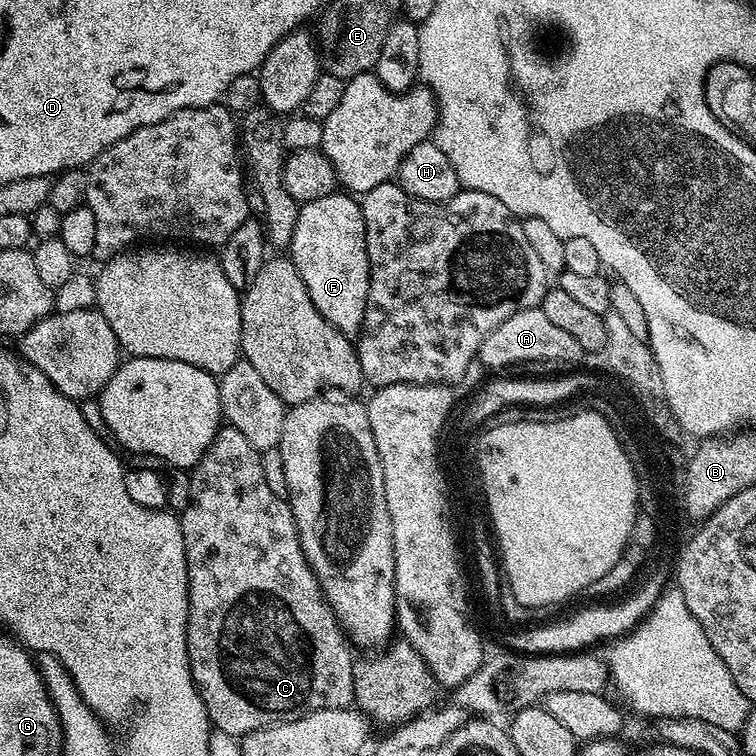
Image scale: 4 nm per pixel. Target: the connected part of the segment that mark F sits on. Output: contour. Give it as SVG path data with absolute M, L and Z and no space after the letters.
M340 190L322 198L303 201L298 214L298 226L294 226L290 259L298 274L302 274L302 282L306 282L310 302L314 302L318 314L322 314L322 318L326 318L326 322L330 322L330 326L337 328L342 335L355 337L366 318L370 290L370 262L367 258L366 226L363 224L361 201L355 195Z

